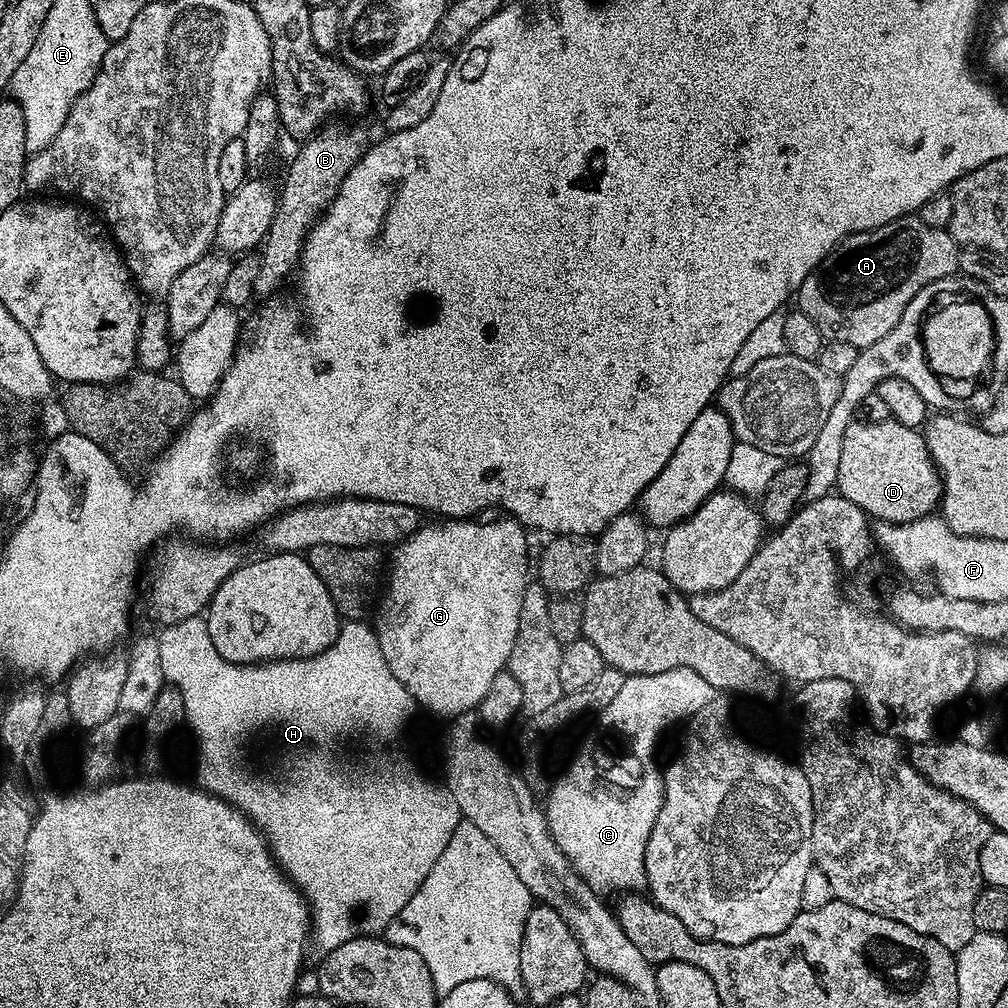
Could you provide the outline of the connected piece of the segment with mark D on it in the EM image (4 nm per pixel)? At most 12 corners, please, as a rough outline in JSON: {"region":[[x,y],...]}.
{"region":[[853,422],[836,488],[873,521],[909,524],[942,500],[923,435]]}

